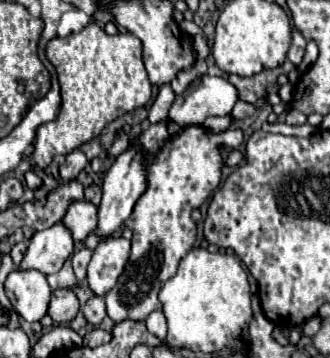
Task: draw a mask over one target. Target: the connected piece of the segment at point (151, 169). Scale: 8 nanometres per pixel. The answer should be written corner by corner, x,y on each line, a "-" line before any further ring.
202,125
182,127
178,135
168,139
154,157
144,153
144,165
148,173
148,187
136,201
130,229
132,229
132,255
118,283
106,293
108,317
118,323
120,319
144,321
148,313
162,309
158,291
176,273
180,259
192,249
196,241
196,223
190,213
200,207
222,179
222,155
220,151
232,151
240,147
244,135
240,129
228,129
214,133

